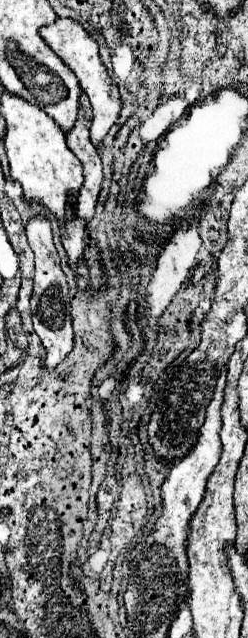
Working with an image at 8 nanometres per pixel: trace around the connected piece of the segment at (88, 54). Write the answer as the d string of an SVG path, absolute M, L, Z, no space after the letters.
M59 17L53 21L53 25L41 27L39 35L45 39L45 43L65 61L65 65L71 67L71 71L75 73L75 77L79 79L79 85L85 89L85 93L89 95L91 107L93 107L93 119L91 119L91 141L93 145L99 145L103 141L103 137L107 135L107 131L111 129L111 125L119 119L119 111L121 111L121 99L119 99L119 89L113 83L113 79L107 75L107 69L99 57L99 47L97 41L93 39L93 35L89 31L85 31L75 19L69 17Z

